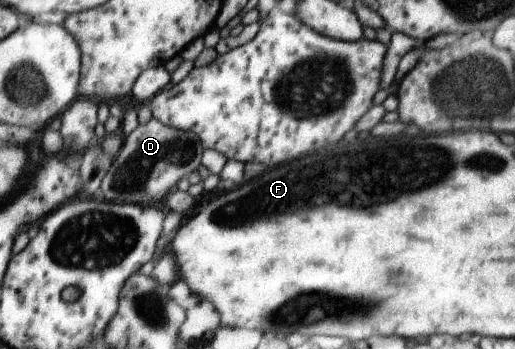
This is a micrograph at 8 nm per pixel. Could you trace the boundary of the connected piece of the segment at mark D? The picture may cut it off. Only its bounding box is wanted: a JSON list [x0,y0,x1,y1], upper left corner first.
[101,117,204,204]

